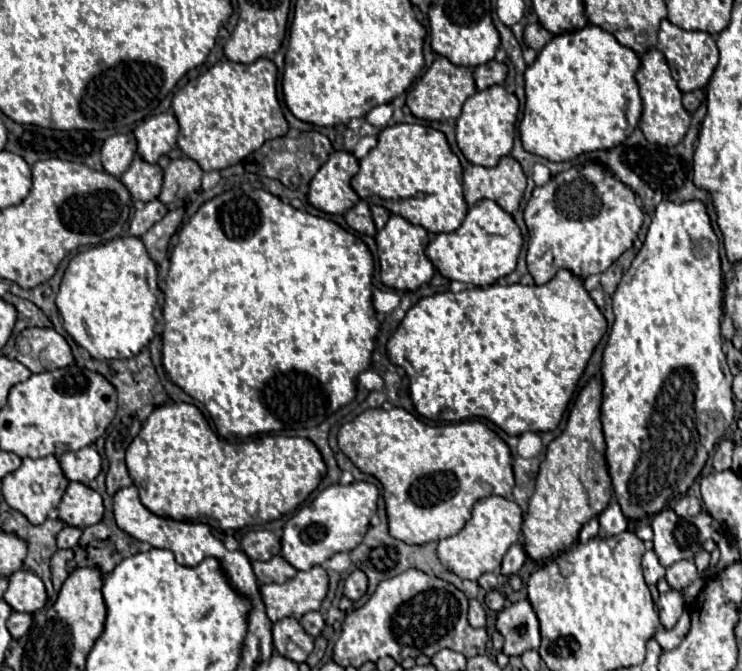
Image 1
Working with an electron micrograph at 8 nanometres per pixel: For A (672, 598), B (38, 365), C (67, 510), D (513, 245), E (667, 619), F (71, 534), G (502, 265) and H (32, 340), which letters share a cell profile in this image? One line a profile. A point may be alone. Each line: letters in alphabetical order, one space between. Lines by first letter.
A E
B H
C
D G
F

